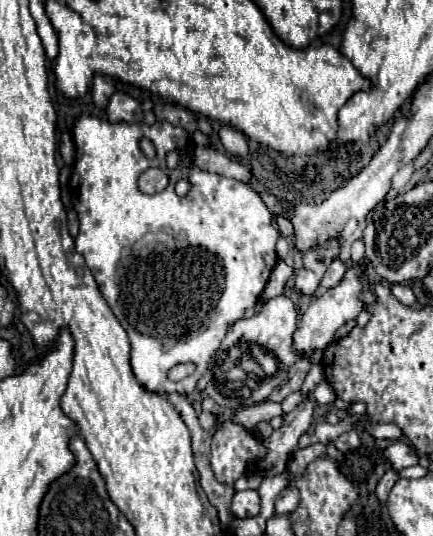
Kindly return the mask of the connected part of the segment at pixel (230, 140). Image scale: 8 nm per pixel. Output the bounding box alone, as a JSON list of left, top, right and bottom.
[219,126,251,156]

